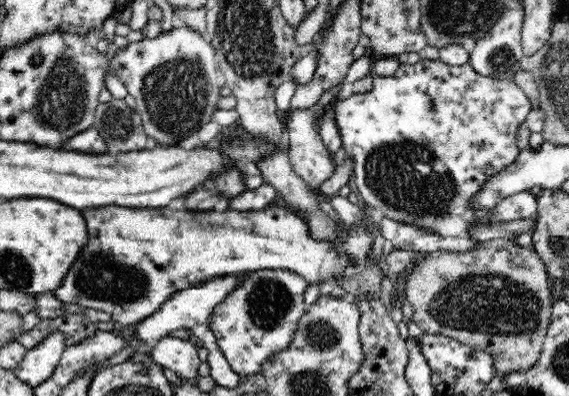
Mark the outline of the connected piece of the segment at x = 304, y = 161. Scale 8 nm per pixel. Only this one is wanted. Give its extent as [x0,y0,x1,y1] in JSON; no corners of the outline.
[282,89,339,192]

